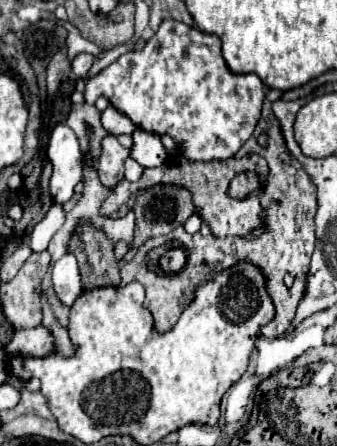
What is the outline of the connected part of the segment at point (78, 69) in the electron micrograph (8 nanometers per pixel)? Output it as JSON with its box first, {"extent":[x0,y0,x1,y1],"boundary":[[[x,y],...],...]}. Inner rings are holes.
{"extent":[72,54,92,78],"boundary":[[[78,54],[72,62],[72,72],[76,72],[78,78],[86,78],[90,66],[92,66],[92,56],[90,54]]]}

